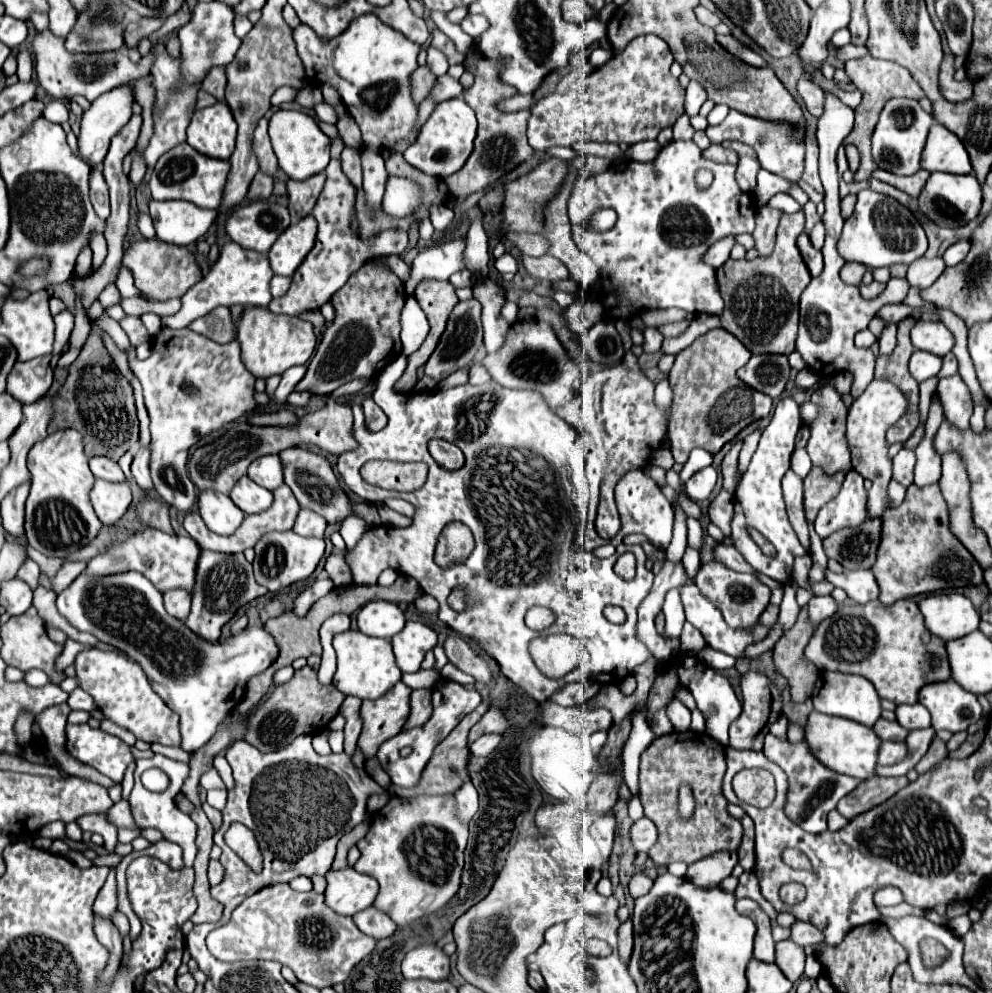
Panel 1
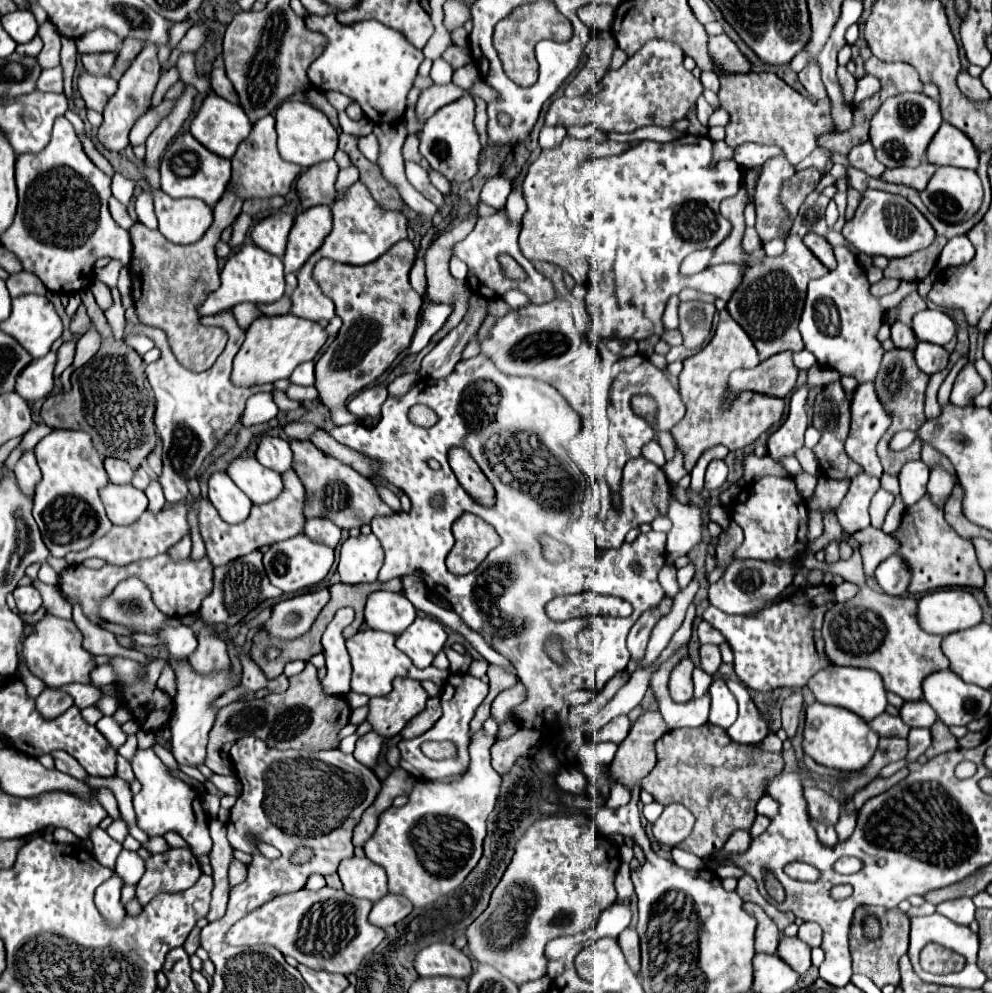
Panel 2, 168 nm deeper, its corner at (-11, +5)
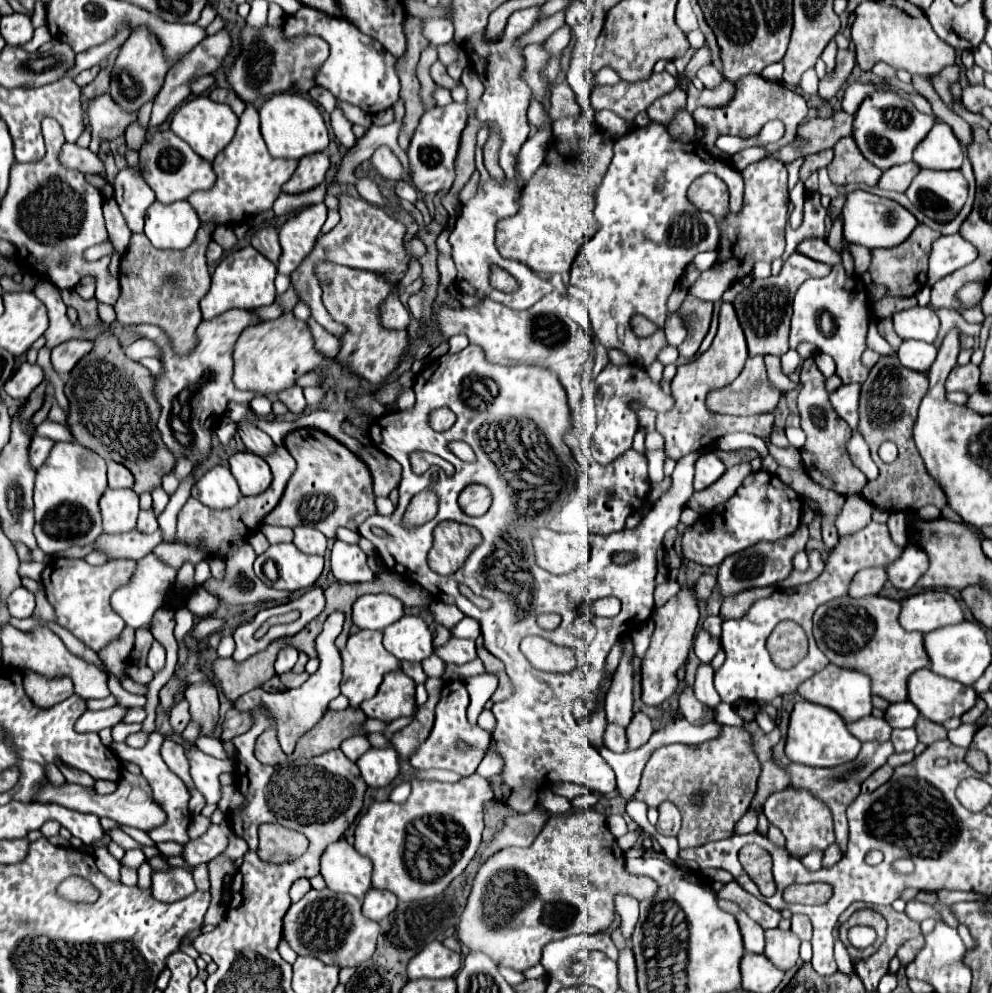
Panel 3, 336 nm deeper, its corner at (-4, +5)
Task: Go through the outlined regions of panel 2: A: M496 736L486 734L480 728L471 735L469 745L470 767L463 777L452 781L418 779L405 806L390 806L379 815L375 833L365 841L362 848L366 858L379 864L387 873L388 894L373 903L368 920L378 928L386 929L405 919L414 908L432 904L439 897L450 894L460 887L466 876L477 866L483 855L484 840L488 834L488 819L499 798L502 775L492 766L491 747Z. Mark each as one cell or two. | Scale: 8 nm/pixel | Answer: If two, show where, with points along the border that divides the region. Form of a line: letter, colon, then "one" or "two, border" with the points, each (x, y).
A: two, border (388, 893), (403, 895), (414, 907)

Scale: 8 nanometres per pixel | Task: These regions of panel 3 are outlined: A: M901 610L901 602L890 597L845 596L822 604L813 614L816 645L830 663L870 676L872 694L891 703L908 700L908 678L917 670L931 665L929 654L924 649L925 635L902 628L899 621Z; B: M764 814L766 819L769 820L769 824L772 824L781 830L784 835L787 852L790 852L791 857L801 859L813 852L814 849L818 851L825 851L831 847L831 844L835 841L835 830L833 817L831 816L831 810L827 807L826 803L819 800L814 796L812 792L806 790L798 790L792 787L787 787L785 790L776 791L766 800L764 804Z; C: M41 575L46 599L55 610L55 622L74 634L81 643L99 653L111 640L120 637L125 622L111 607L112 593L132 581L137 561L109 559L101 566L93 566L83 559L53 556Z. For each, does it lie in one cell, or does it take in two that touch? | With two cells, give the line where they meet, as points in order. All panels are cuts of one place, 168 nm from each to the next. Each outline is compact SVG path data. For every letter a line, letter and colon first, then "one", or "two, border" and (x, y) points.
A: one
B: one
C: one

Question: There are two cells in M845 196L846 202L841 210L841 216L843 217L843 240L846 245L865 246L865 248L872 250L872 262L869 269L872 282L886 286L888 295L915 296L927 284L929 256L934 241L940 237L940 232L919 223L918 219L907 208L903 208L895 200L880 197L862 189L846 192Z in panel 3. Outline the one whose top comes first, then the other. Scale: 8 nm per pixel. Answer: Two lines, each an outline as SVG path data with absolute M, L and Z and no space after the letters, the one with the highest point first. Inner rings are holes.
M862 189L846 192L845 196L846 202L841 210L841 216L843 217L843 240L846 245L865 246L870 250L894 248L909 238L919 224L918 219L895 200L880 197Z
M919 223L909 238L897 247L872 250L872 262L869 269L872 282L886 286L888 295L898 297L915 296L927 284L929 256L934 241L938 240L939 237L940 232Z

